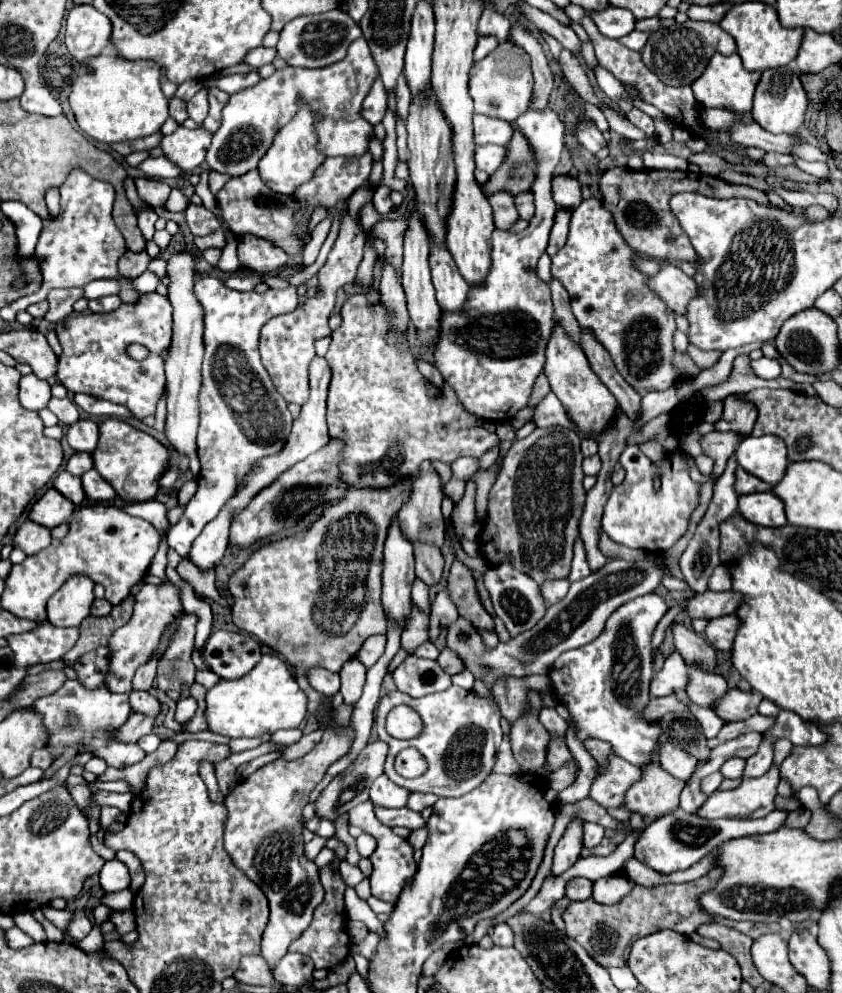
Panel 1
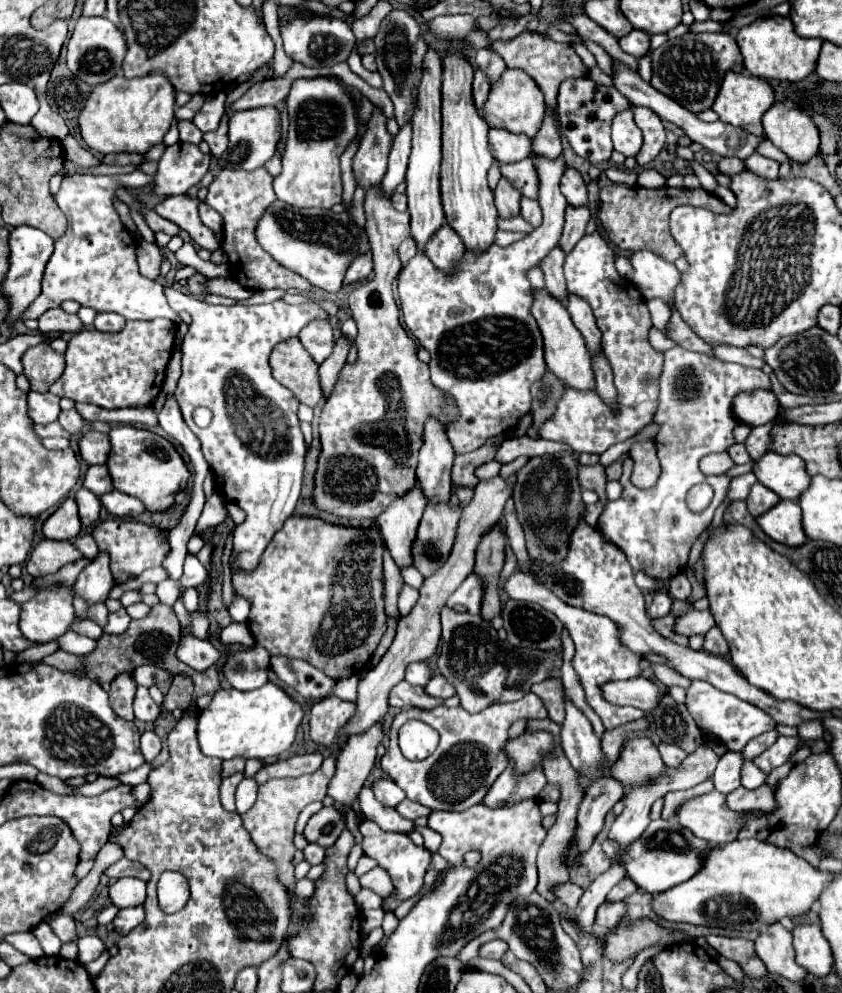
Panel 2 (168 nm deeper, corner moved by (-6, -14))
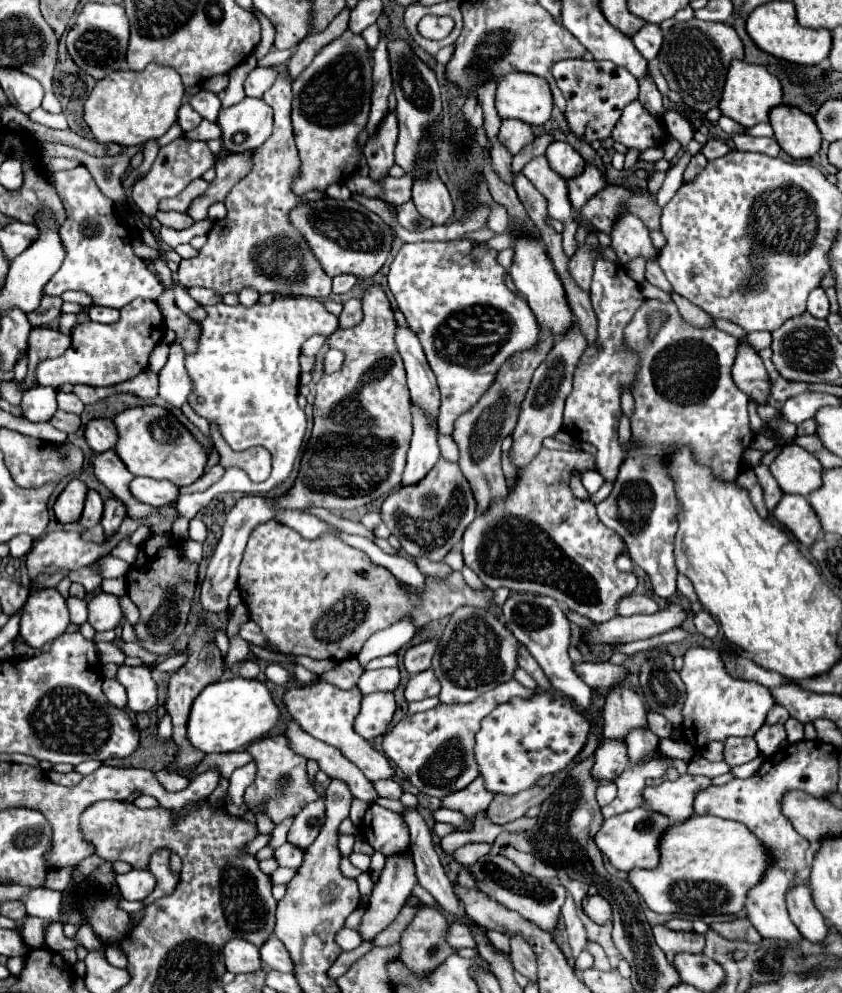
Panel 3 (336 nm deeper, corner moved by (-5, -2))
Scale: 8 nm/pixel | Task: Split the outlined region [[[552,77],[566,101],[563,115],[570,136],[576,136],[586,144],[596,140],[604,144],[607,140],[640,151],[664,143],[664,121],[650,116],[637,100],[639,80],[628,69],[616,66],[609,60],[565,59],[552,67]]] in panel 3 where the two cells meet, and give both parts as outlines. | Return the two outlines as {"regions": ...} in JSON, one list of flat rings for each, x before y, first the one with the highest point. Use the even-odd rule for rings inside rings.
{"regions":[[[565,59,552,67,552,77,566,101,566,125,570,136,592,144,599,140,606,143,611,139,611,132,618,123,623,108,639,96,639,80,636,80,628,69,616,66,612,61,591,61,580,59]],[[632,100,623,108,618,123,612,129,610,142,642,151,664,143,664,139,663,119,650,116,639,100]]]}

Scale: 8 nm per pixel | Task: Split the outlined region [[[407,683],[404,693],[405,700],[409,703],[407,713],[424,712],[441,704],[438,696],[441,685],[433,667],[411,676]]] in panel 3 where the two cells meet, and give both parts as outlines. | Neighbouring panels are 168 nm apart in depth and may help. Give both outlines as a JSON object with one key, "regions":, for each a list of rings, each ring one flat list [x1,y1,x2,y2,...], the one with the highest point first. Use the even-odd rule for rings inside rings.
{"regions":[[[433,667,411,676,408,684,405,686,404,697,408,703,417,700,424,700,429,697,440,694,441,685,436,679]],[[439,696,413,701,412,703,409,703,407,713,415,714,418,712,424,712,425,710,431,710,431,708,435,708,438,704,441,704]]]}

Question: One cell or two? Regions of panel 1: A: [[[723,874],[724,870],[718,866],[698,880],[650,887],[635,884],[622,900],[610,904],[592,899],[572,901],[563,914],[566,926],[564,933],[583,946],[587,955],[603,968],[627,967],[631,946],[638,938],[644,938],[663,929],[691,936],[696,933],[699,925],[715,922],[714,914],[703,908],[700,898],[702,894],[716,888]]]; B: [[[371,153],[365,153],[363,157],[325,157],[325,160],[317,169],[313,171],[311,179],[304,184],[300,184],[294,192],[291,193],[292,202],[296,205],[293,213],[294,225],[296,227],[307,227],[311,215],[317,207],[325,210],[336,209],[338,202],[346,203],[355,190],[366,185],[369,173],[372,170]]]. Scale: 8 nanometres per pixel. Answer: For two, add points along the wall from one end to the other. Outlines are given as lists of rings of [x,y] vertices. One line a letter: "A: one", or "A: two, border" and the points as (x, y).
A: one
B: one

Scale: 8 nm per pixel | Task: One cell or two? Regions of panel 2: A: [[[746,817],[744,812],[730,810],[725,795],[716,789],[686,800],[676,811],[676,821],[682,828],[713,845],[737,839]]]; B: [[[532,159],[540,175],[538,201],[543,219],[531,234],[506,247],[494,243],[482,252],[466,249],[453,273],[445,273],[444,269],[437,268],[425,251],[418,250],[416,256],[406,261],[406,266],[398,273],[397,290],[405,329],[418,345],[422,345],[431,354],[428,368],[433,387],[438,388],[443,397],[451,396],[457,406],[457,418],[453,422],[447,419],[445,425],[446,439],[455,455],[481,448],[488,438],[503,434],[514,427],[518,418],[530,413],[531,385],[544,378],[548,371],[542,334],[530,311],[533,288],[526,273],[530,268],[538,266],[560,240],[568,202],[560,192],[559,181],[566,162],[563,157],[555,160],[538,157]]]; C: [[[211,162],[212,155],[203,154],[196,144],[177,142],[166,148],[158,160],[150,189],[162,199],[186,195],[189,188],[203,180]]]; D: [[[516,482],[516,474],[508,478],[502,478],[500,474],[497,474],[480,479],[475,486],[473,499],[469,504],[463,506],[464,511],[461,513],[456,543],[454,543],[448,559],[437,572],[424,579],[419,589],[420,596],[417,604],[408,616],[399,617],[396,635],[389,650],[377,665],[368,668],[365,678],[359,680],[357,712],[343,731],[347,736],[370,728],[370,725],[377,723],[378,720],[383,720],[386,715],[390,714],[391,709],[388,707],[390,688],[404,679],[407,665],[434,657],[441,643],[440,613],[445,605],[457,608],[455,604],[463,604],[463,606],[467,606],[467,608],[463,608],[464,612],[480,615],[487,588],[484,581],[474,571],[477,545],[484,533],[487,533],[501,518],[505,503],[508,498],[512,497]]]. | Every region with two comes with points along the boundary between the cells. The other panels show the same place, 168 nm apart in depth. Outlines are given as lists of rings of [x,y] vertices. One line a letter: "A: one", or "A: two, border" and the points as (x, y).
A: one
B: one
C: one
D: two, border (473, 571), (448, 596), (446, 604)

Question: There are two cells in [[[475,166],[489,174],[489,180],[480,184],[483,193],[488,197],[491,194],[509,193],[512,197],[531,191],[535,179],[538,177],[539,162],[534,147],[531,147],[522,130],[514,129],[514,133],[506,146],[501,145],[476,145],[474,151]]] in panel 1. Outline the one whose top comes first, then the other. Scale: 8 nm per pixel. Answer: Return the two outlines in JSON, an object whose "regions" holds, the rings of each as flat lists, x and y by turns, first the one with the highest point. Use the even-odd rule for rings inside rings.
{"regions":[[[514,129,505,149,503,161,495,173,489,175,485,184,480,184,487,197,501,191,517,197,518,194,531,191,538,177,538,157,522,130]],[[476,145,474,151,475,166,491,175,495,173,500,162,503,161,505,146,501,145]]]}

